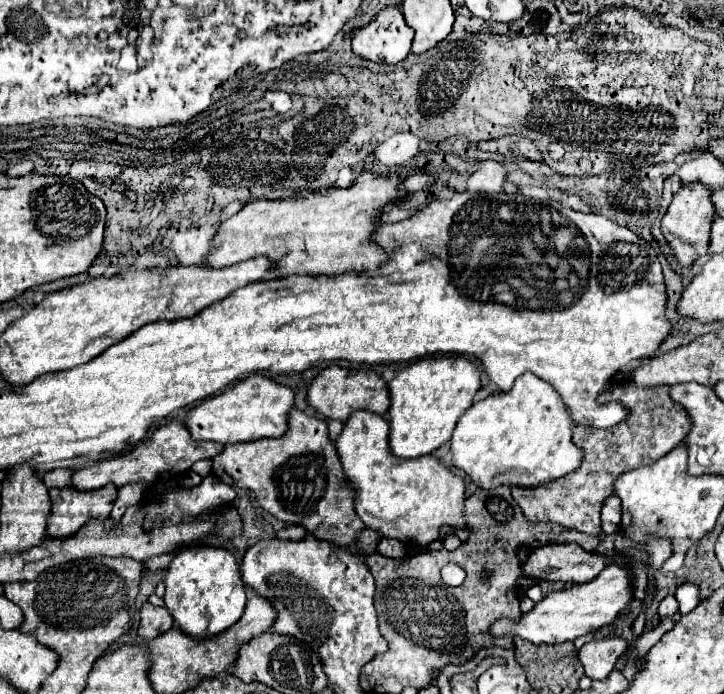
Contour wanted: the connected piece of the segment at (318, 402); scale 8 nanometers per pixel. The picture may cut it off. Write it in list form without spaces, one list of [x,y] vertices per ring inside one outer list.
[[[336,364],[318,372],[318,376],[308,386],[306,400],[318,414],[322,414],[330,420],[340,420],[340,422],[344,422],[356,410],[368,410],[368,412],[376,412],[382,416],[388,412],[388,404],[390,404],[386,384],[382,382],[382,378],[376,372],[362,370],[362,372],[346,374],[346,370]]]

